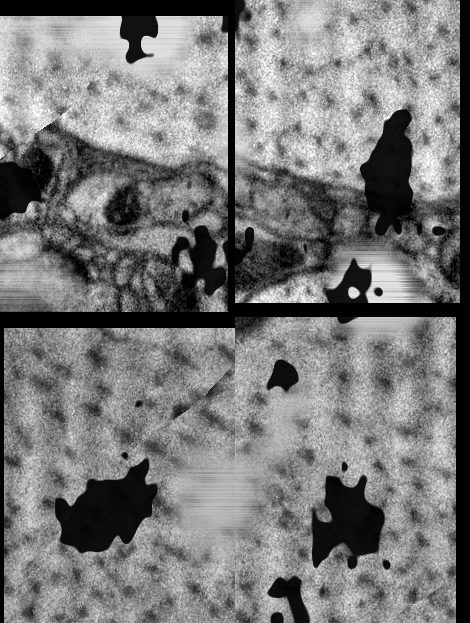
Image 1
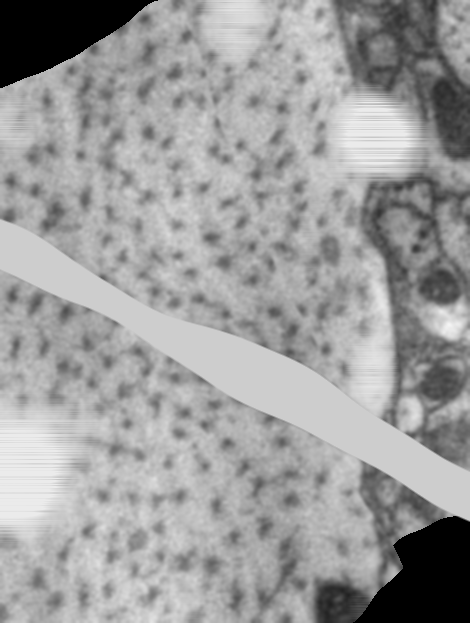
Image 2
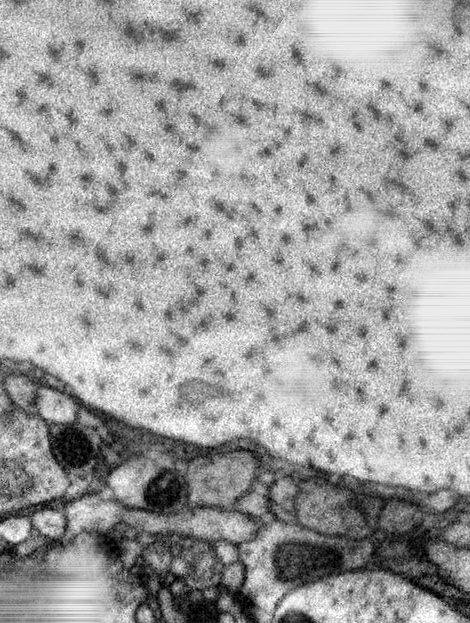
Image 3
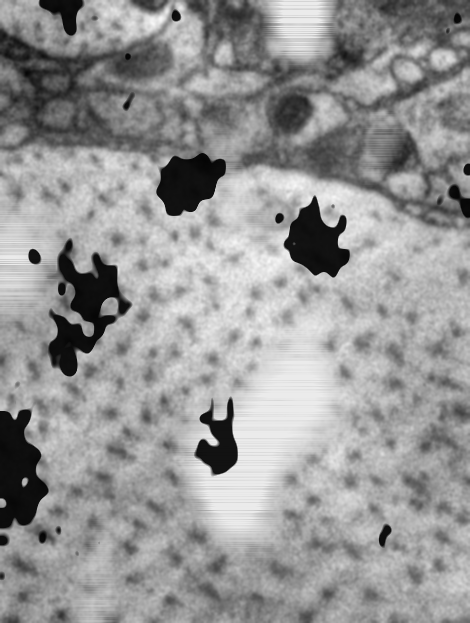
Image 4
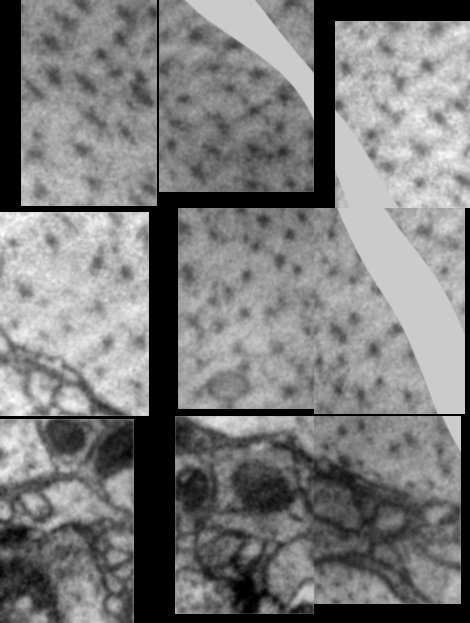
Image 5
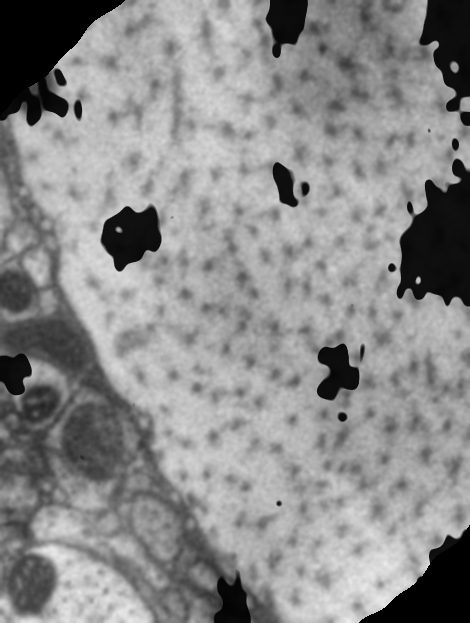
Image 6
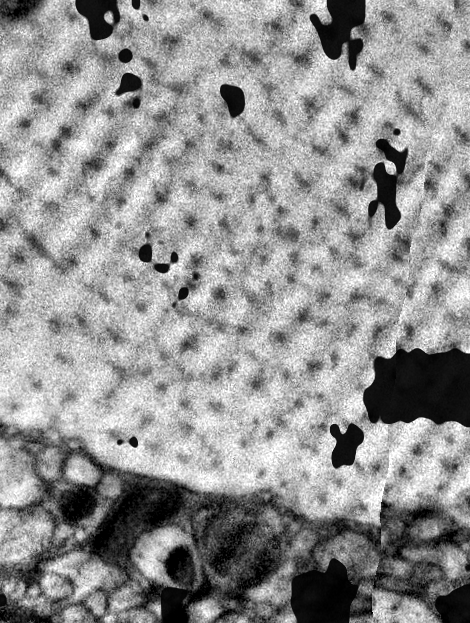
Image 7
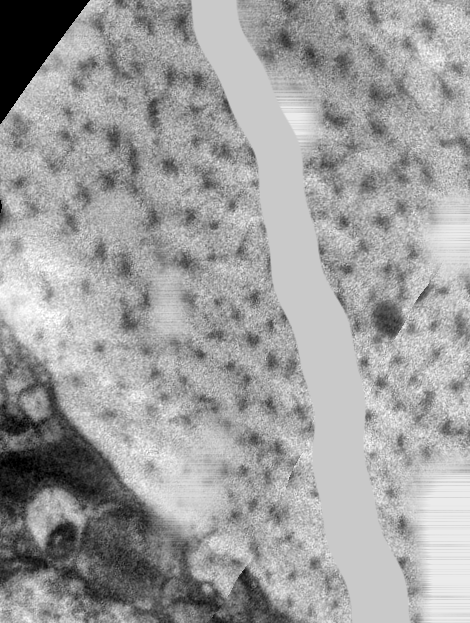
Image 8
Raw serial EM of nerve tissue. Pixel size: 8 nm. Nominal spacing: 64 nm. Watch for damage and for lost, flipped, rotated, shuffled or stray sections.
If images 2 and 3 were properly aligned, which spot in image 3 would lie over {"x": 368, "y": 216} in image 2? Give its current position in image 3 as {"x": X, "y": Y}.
{"x": 249, "y": 445}

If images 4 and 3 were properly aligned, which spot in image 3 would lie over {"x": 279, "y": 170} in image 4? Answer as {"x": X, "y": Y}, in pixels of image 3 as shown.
{"x": 187, "y": 436}

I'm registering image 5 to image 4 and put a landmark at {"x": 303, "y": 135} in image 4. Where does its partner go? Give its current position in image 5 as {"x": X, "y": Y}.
{"x": 179, "y": 458}

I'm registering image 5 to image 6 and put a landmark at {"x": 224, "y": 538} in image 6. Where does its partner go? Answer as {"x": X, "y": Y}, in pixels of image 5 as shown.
{"x": 389, "y": 470}

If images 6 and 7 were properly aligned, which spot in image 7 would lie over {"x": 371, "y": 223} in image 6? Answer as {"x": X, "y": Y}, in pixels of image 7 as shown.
{"x": 268, "y": 195}

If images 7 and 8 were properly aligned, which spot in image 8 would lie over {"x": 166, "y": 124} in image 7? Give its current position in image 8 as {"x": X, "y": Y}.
{"x": 361, "y": 161}

